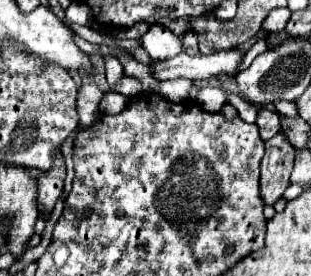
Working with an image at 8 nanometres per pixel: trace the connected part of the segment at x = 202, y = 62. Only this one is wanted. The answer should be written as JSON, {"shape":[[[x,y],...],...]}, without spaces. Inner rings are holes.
{"shape":[[[233,48],[233,50],[221,50],[213,52],[209,56],[197,54],[179,54],[161,62],[151,62],[151,74],[157,80],[175,80],[175,78],[187,78],[187,80],[207,80],[217,74],[229,74],[235,76],[239,64],[243,60],[243,54]]]}

